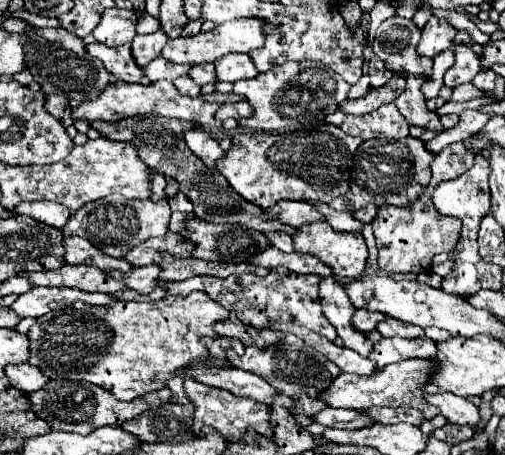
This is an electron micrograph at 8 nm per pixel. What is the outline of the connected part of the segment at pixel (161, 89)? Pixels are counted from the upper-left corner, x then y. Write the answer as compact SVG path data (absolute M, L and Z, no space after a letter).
M160 80L160 82L150 82L148 86L140 86L140 84L124 84L124 82L114 82L112 86L108 86L108 90L100 90L96 100L88 100L88 102L80 102L78 106L72 108L72 118L74 120L110 120L110 122L118 122L136 114L160 114L160 116L172 116L172 118L180 118L180 120L190 120L190 122L200 122L202 128L206 132L220 132L222 124L214 118L216 110L220 108L220 104L212 104L202 100L200 96L190 98L184 96L176 90L176 86L168 80Z

